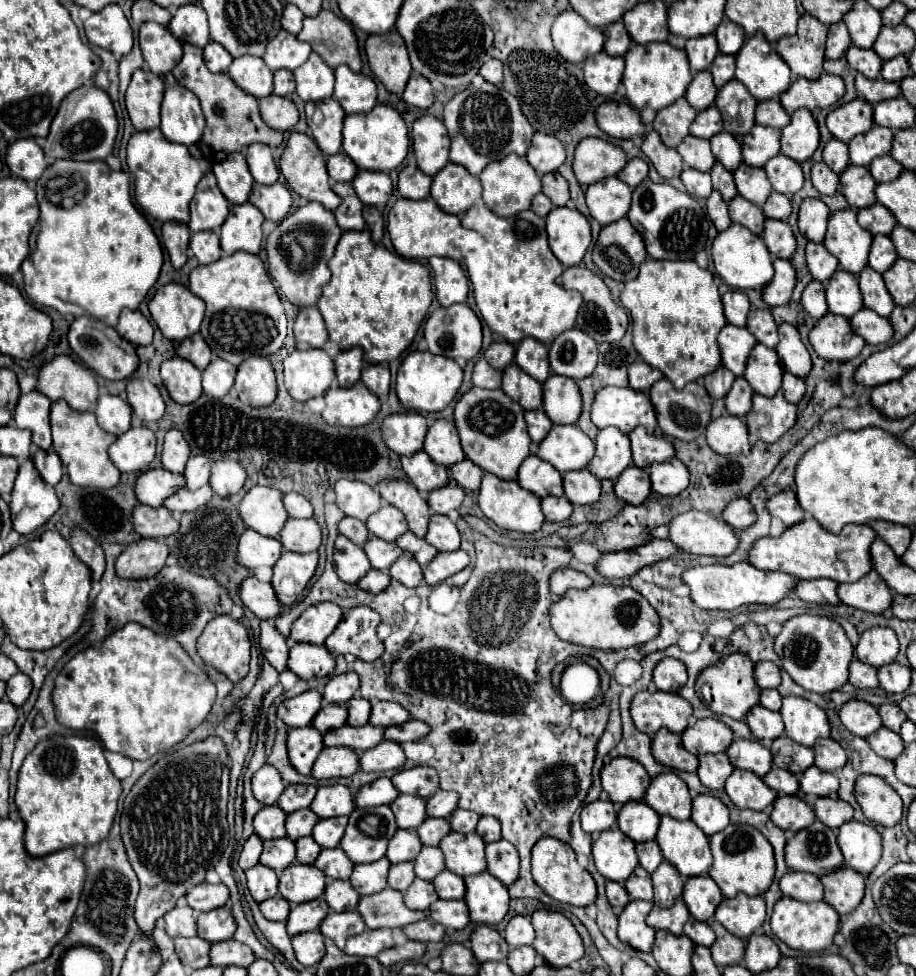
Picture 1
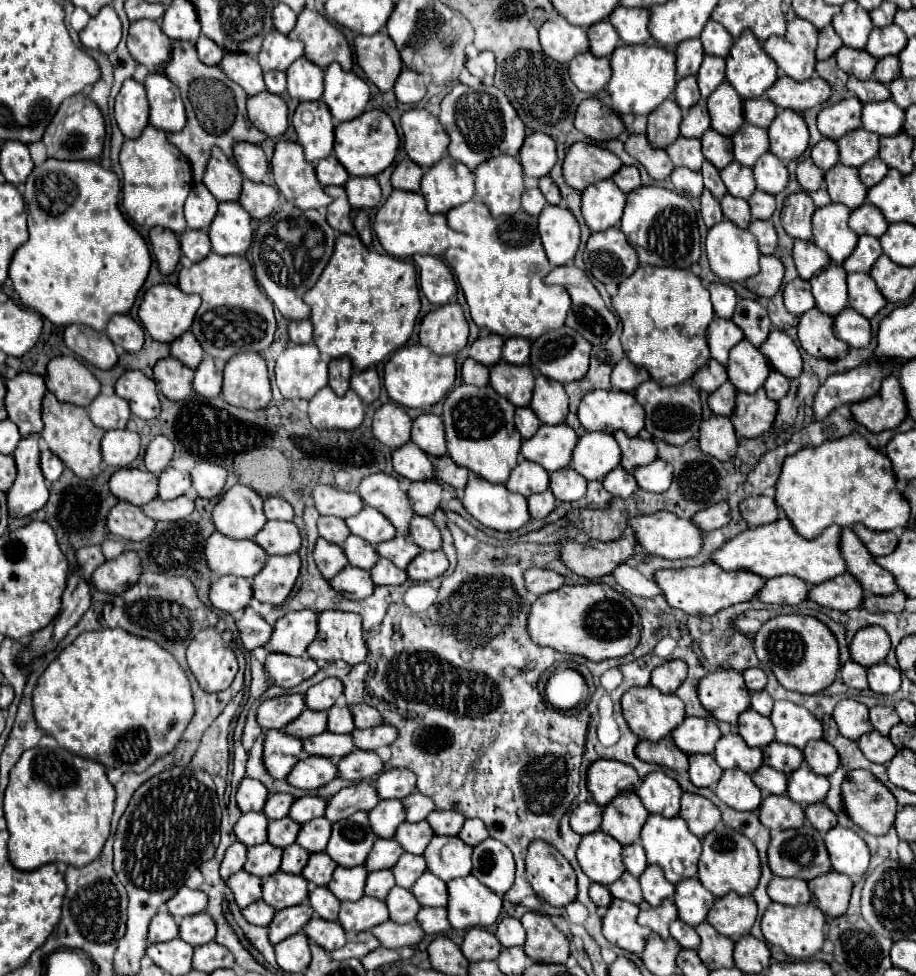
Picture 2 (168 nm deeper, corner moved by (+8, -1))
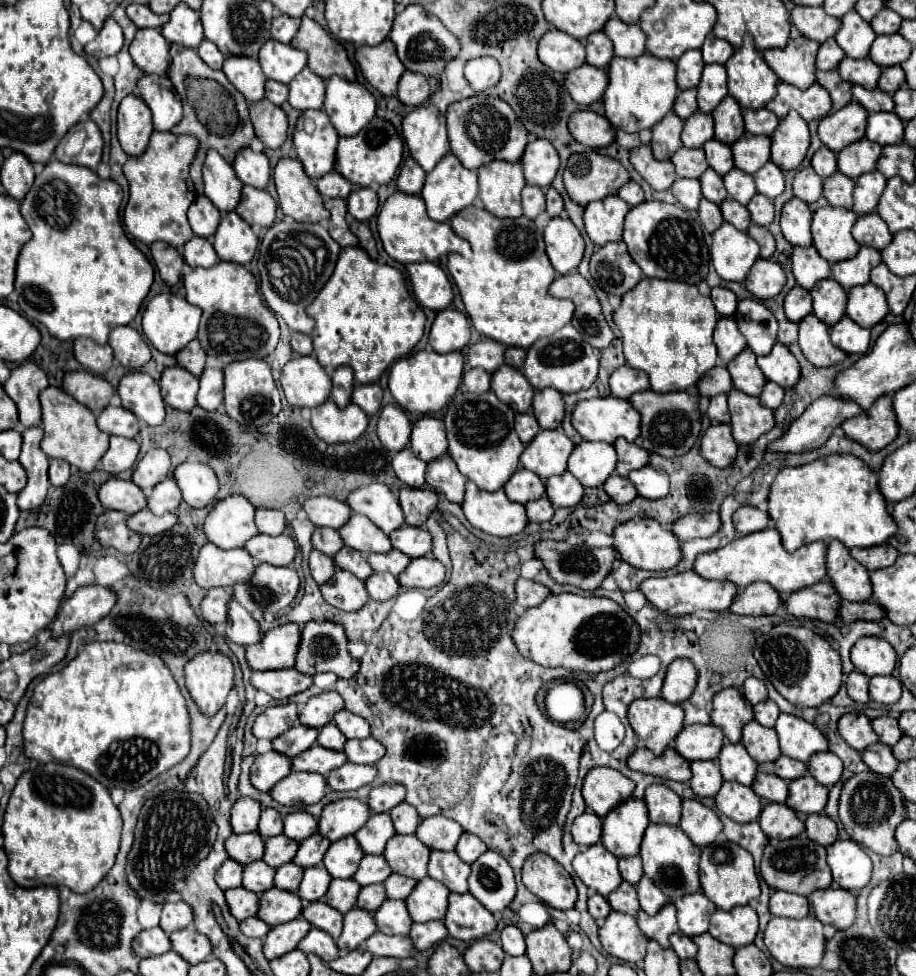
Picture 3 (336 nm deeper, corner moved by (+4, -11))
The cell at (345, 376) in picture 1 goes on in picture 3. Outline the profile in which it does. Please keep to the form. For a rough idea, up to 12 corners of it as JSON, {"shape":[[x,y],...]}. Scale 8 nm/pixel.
{"shape":[[352,368],[332,374],[332,400],[346,408],[354,388]]}

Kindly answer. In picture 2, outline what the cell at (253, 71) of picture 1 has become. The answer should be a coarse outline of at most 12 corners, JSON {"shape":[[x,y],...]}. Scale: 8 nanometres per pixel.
{"shape":[[224,54],[220,68],[248,96],[266,90],[256,58]]}

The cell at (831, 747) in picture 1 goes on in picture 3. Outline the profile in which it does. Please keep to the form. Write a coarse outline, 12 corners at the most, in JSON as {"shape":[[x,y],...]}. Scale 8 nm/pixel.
{"shape":[[832,752],[810,758],[808,772],[818,784],[834,786],[842,764]]}

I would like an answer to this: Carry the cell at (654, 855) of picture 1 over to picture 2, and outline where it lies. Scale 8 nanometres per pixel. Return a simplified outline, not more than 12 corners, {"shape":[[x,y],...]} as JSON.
{"shape":[[640,842],[624,846],[626,870],[640,876],[648,866]]}

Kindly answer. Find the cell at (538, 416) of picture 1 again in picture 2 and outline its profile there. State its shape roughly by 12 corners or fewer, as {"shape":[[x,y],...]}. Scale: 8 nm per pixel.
{"shape":[[516,408],[516,428],[524,440],[540,428],[530,408]]}

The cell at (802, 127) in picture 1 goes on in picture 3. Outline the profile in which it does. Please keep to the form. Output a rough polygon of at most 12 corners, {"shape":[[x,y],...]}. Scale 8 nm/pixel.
{"shape":[[790,112],[770,136],[774,164],[800,166],[808,124]]}

